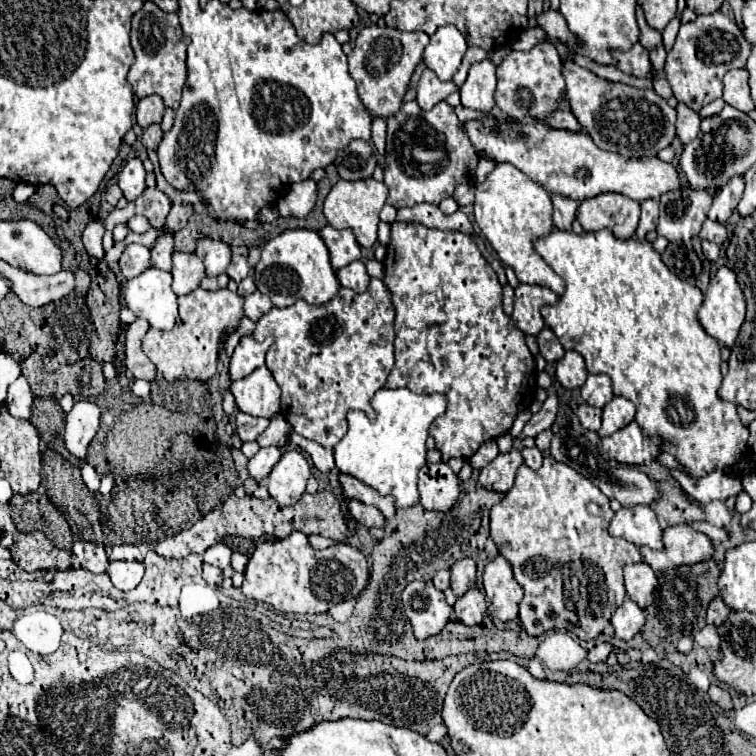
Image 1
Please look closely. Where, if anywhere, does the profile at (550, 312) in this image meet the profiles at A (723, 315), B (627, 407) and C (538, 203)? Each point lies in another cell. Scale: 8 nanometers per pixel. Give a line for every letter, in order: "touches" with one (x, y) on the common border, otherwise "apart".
A: touches (701, 324)
B: touches (629, 401)
C: touches (547, 262)

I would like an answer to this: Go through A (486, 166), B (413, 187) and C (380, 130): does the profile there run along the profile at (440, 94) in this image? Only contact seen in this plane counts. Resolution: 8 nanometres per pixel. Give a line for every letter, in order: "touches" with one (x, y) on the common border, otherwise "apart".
A: apart
B: touches (428, 109)
C: apart

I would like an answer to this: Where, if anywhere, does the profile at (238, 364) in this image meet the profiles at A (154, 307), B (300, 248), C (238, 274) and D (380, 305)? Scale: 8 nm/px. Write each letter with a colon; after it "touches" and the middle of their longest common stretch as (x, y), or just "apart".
A: apart
B: apart
C: apart
D: touches (262, 341)

